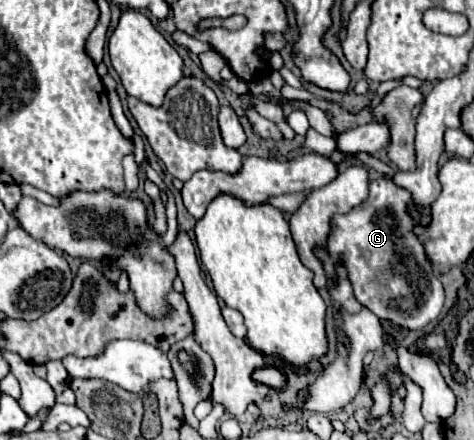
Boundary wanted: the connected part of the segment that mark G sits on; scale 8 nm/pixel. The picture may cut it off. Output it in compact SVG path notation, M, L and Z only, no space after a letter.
M379 176L371 180L367 200L355 206L349 214L343 214L343 216L337 214L333 218L327 250L333 260L341 260L349 268L349 280L353 284L355 298L363 306L375 312L377 318L381 320L391 320L397 326L419 330L439 316L443 306L443 286L425 258L423 244L411 232L413 218L407 214L409 202L411 202L411 194L407 194L407 190L403 190L401 186L395 186L395 182L389 176Z

